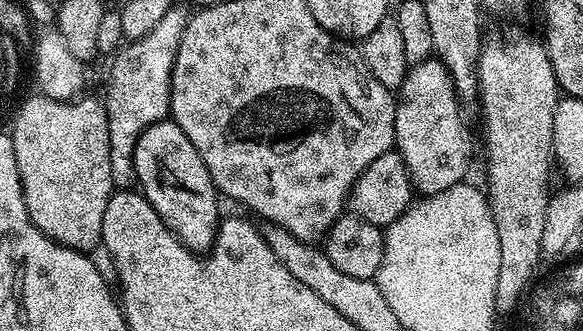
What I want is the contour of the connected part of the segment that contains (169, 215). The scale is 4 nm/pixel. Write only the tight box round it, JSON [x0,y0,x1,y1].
[133,118,221,253]

